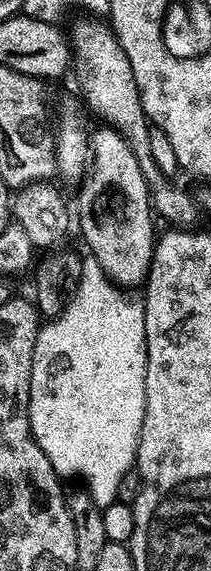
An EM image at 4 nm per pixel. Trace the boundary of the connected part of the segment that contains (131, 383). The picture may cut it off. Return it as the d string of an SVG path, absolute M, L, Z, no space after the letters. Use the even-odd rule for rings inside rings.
M85 285L83 291L77 291L63 313L42 326L41 332L37 334L31 361L28 409L33 439L39 449L43 449L58 476L78 475L85 479L84 486L90 497L102 509L117 502L119 481L123 473L134 470L145 412L145 309L139 309L139 305L137 309L125 305L125 301L121 301L121 297L117 295L125 290L124 286L118 285L113 291L91 291ZM81 309L85 309L85 313L87 309L93 309L95 317L77 317Z

